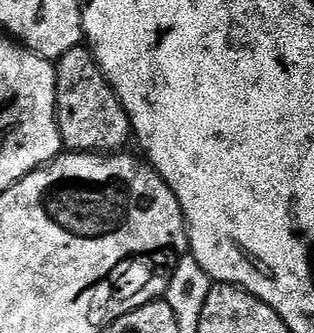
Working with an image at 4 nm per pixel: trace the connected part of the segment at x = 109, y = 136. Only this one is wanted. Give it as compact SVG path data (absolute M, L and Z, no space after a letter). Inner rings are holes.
M87 47L71 48L55 61L56 121L65 149L116 154L132 136L132 123Z

